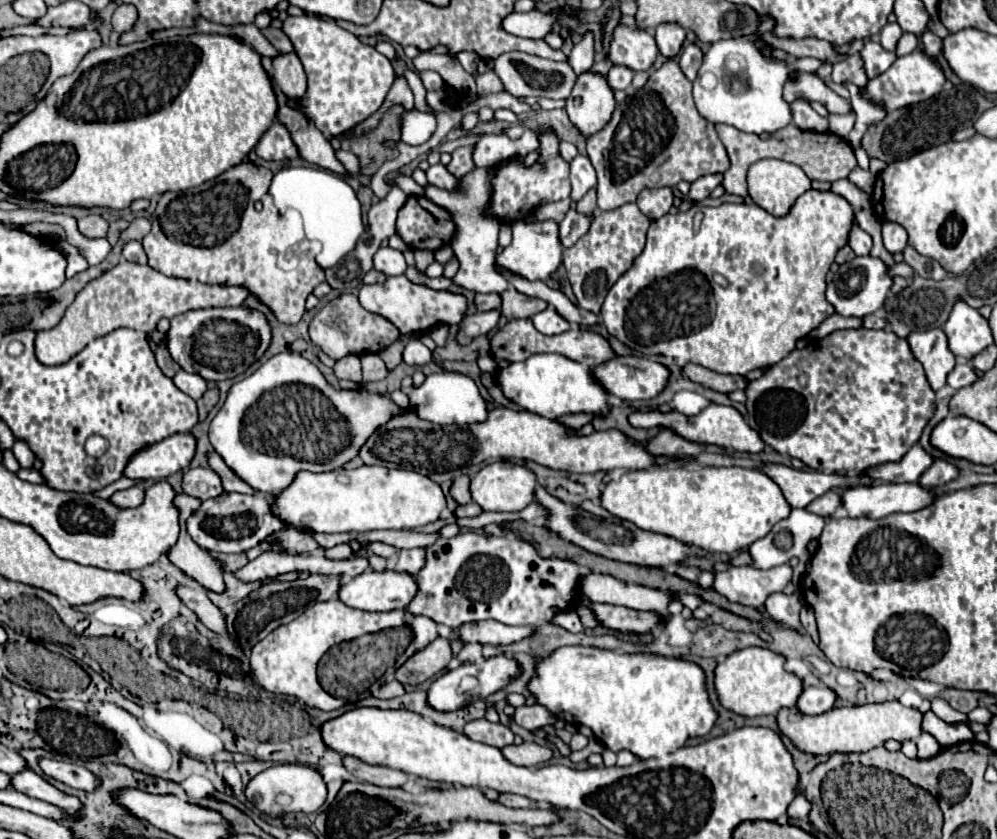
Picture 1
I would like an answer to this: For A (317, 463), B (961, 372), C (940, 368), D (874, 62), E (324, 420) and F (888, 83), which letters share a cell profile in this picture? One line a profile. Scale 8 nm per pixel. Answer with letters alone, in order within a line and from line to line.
A E
B
C
D
F

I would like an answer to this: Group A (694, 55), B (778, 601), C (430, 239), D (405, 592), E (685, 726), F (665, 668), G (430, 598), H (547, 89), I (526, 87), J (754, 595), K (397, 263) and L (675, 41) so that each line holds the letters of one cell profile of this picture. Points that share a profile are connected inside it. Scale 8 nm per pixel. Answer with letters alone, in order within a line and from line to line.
A
B
C
D
E F
G
H I
J
K
L

